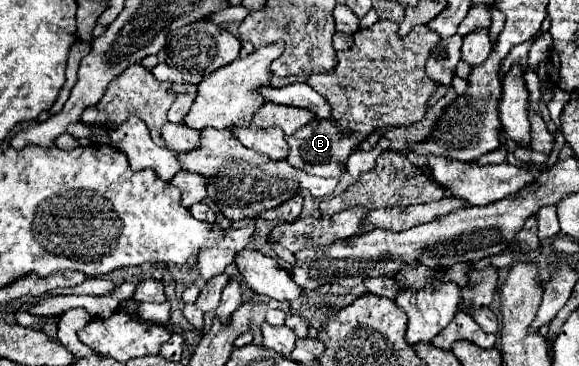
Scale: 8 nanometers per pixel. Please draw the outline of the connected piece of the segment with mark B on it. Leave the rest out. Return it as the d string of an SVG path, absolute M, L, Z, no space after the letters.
M383 19L367 29L359 29L353 47L337 51L337 67L331 73L311 73L311 85L331 107L329 119L315 117L305 127L287 137L291 147L287 163L319 177L339 177L347 159L359 149L369 133L385 127L411 125L427 111L427 101L441 83L425 75L425 63L431 47L439 43L439 35L427 25L415 25L409 35L397 35L399 25Z

